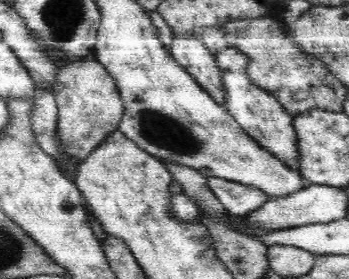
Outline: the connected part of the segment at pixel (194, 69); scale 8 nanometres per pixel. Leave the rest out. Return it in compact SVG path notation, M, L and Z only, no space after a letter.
M199 37L194 39L175 39L170 42L172 58L184 66L188 73L208 92L212 99L225 107L224 84L220 68L216 64L215 55L208 51Z

